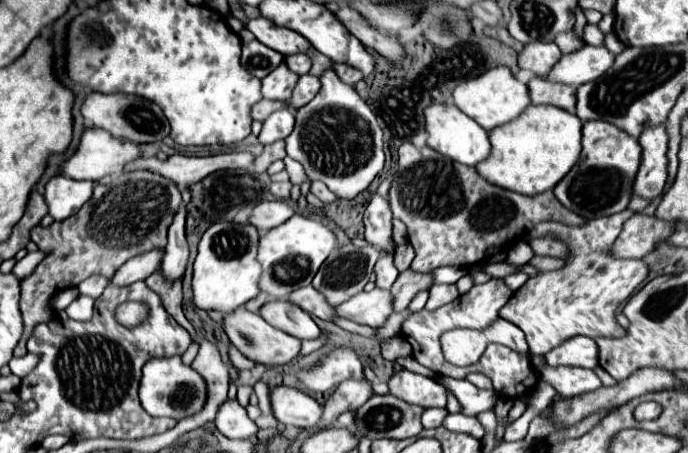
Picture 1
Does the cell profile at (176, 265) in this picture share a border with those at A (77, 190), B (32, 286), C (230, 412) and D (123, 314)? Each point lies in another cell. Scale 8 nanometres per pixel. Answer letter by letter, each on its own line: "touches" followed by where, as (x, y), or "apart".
A: apart
B: touches (170, 225)
C: apart
D: apart

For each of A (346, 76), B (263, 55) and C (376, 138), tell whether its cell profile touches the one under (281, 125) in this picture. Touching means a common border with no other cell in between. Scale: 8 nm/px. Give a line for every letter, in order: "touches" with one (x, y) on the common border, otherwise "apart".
A: apart
B: apart
C: touches (293, 126)

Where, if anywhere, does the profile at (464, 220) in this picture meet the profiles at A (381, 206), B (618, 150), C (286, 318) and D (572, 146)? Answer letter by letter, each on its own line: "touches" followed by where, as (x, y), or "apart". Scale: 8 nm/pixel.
A: touches (390, 207)
B: touches (566, 207)
C: apart
D: touches (508, 188)

